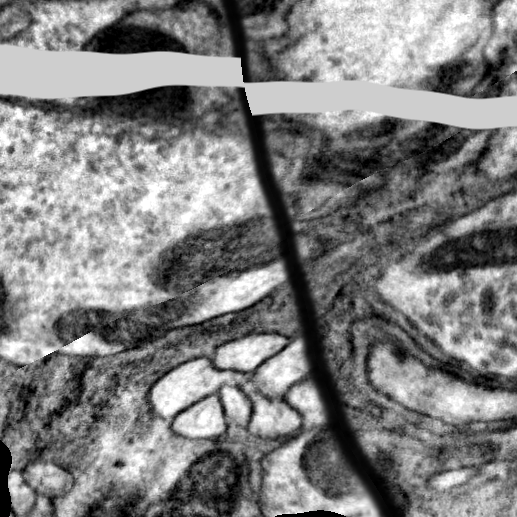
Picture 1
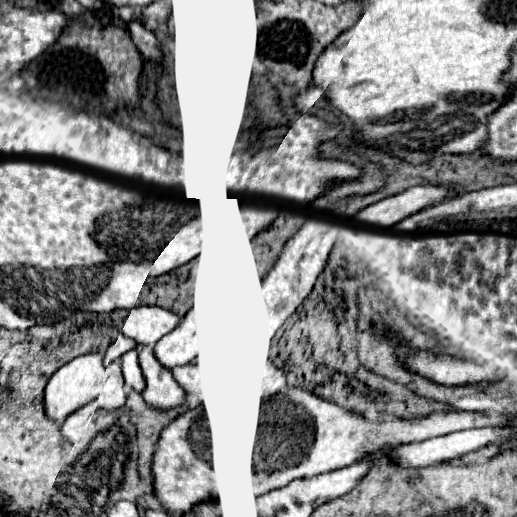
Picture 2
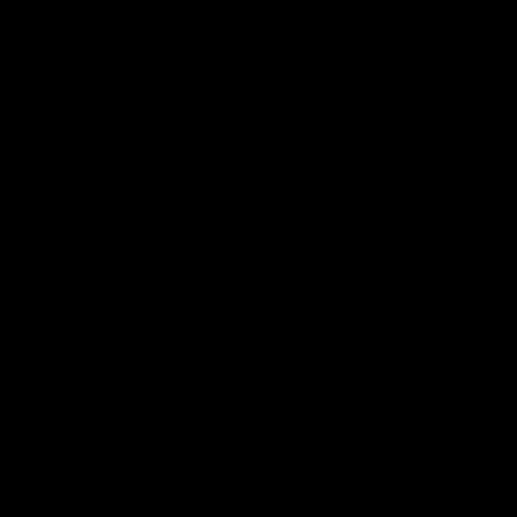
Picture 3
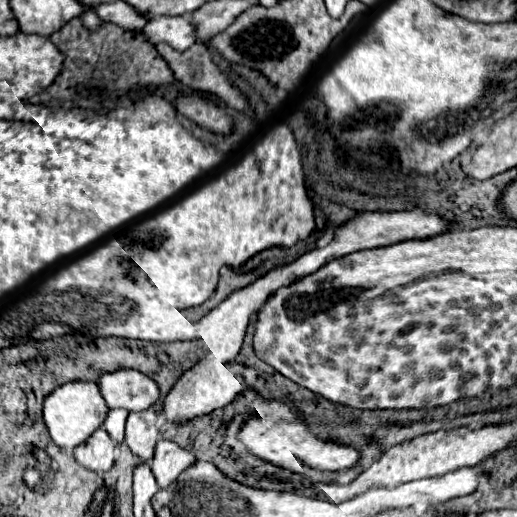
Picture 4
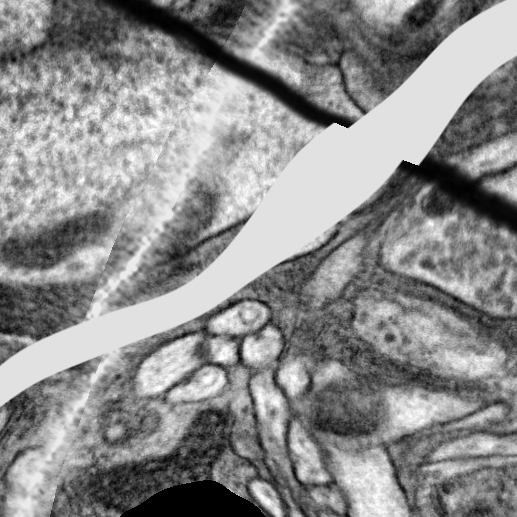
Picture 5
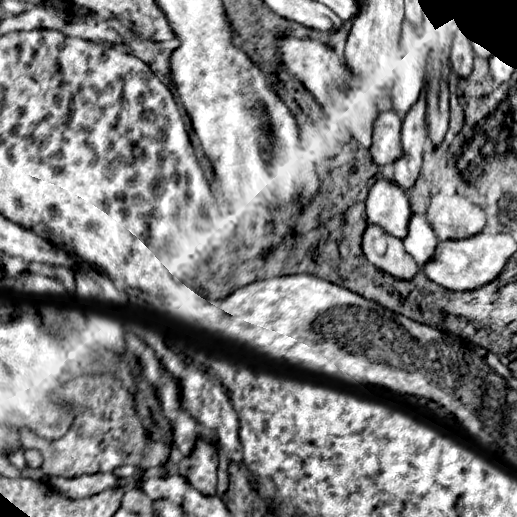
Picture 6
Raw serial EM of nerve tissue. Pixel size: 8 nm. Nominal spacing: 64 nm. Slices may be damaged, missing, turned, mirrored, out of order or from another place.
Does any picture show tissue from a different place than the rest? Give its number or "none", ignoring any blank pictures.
none

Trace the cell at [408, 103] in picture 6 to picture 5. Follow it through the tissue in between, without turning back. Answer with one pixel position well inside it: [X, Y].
[308, 457]

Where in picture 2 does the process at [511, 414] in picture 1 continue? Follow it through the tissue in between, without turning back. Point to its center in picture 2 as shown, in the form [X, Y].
[446, 372]

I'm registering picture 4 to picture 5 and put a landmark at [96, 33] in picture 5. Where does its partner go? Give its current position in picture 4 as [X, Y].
[90, 92]

